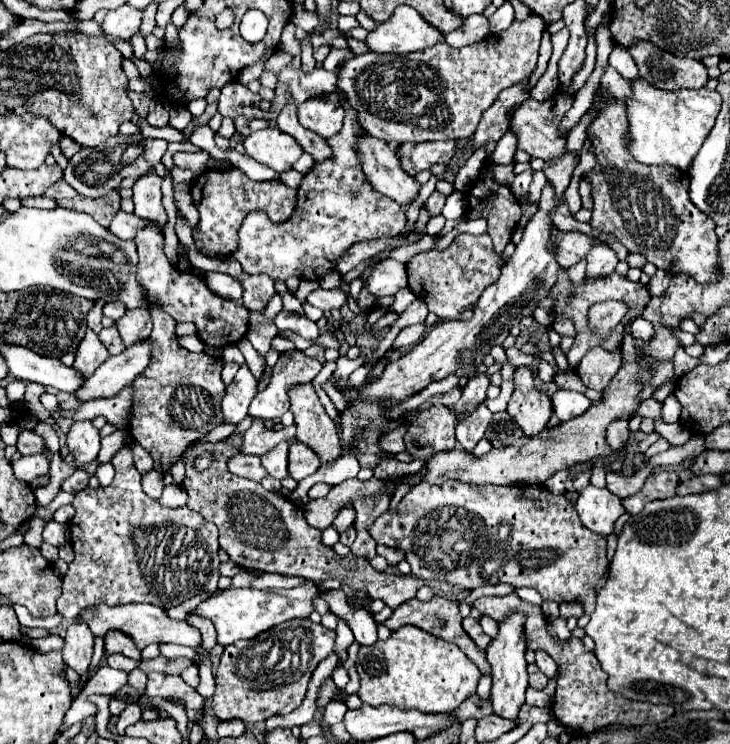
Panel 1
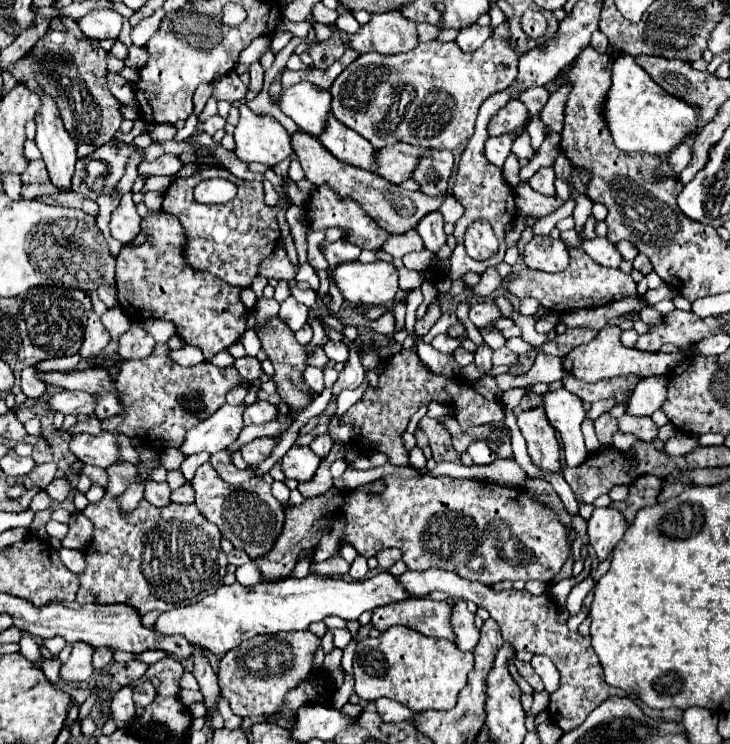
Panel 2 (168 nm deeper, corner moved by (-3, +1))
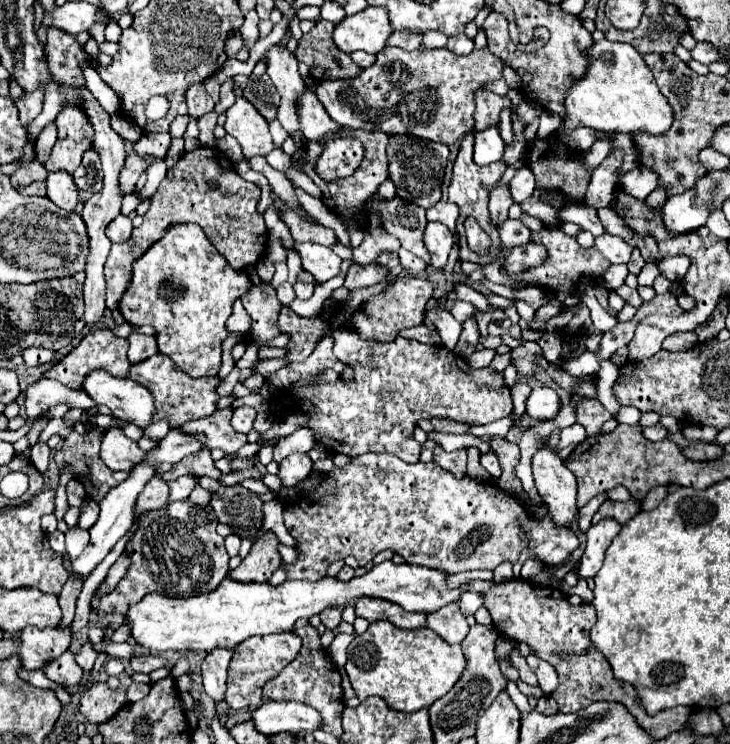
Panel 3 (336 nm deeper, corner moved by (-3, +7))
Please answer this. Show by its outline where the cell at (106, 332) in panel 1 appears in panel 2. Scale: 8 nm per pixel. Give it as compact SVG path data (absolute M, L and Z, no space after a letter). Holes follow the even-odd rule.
M121 307L109 309L109 311L101 317L101 321L103 321L105 329L107 329L109 335L111 335L111 341L119 341L119 337L127 331L127 327L129 327L129 323L131 323L131 319L127 317L127 313L121 311Z

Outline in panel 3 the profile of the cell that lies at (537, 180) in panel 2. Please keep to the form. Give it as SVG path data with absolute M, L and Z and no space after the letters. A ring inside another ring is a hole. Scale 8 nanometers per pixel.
M521 167L515 177L509 181L509 193L513 203L521 203L527 197L531 197L535 191L535 177L527 167Z

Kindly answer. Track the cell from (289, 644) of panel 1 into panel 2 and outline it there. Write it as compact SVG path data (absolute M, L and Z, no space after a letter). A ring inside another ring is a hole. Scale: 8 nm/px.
M281 631L275 635L255 635L225 653L219 661L219 689L239 717L267 717L279 713L287 693L297 689L311 673L321 637L311 631Z

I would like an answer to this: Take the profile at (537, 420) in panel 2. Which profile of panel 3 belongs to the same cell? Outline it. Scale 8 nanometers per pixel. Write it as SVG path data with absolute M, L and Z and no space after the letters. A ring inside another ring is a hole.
M547 445L533 457L533 475L541 501L549 509L551 521L557 527L571 527L579 511L575 475Z

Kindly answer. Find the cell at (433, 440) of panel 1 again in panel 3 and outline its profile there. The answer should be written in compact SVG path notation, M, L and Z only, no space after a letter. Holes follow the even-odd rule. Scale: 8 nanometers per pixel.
M437 445L433 449L433 461L443 467L445 471L453 473L455 477L465 477L467 475L467 469L465 469L465 463L467 463L467 453L465 449L459 449L459 451L453 451L453 453L445 453L441 445Z

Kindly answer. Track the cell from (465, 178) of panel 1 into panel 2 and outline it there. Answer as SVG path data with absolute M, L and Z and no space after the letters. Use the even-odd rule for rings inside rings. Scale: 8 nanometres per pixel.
M295 131L291 135L291 145L297 153L297 159L305 171L305 177L313 183L313 185L323 185L323 183L331 183L331 187L335 187L335 191L339 191L339 195L343 197L351 197L359 203L363 203L363 209L381 225L387 227L387 231L393 233L405 233L409 229L413 229L419 219L435 209L441 207L441 203L445 201L447 195L425 195L419 191L407 191L401 185L389 183L385 177L379 177L377 173L373 175L371 171L363 171L359 167L353 167L349 163L339 161L335 155L329 155L329 151L321 145L321 141L309 133L303 131Z

